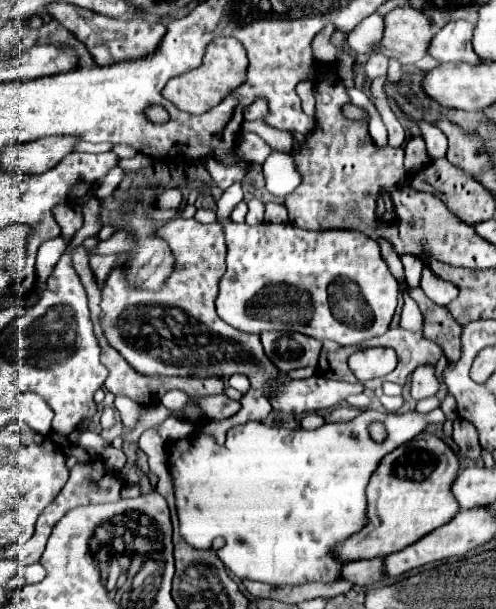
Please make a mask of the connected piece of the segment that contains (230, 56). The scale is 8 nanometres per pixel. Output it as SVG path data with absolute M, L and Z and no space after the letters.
M221 36L213 38L213 42L209 42L209 46L205 50L203 64L199 68L195 68L195 72L187 72L187 74L171 78L163 88L163 96L167 100L171 100L179 110L187 110L191 114L201 114L201 112L209 110L211 106L217 106L223 98L233 94L245 82L247 64L249 64L247 52L239 40L221 38Z

